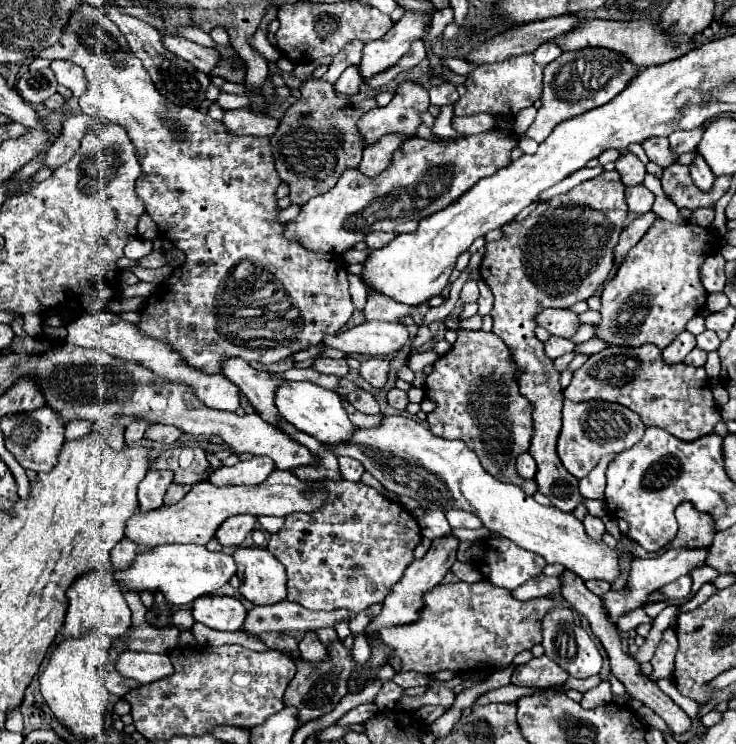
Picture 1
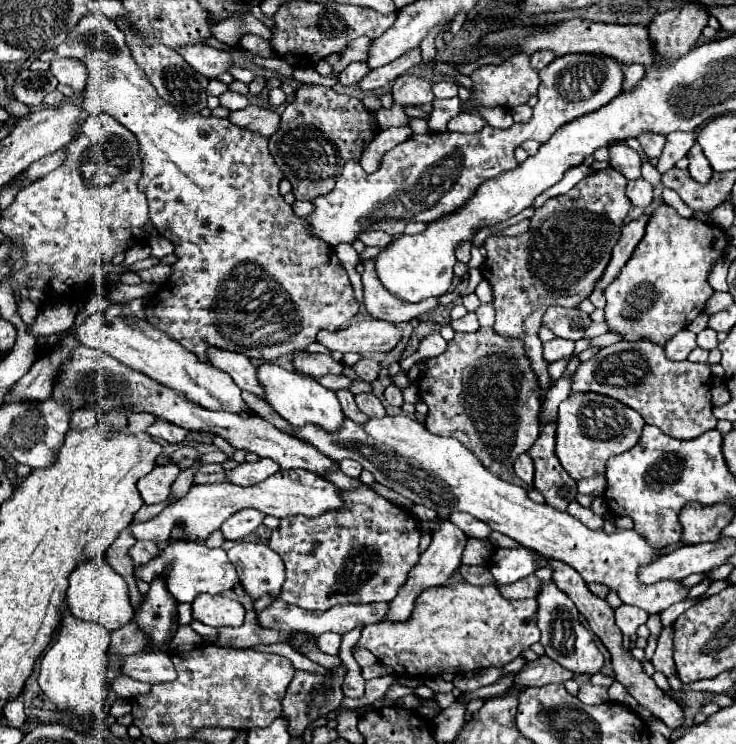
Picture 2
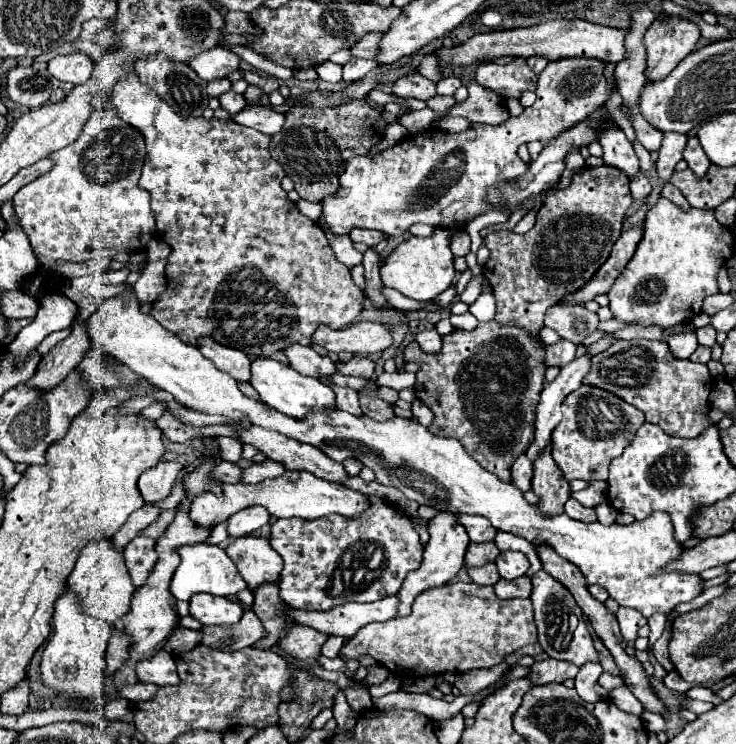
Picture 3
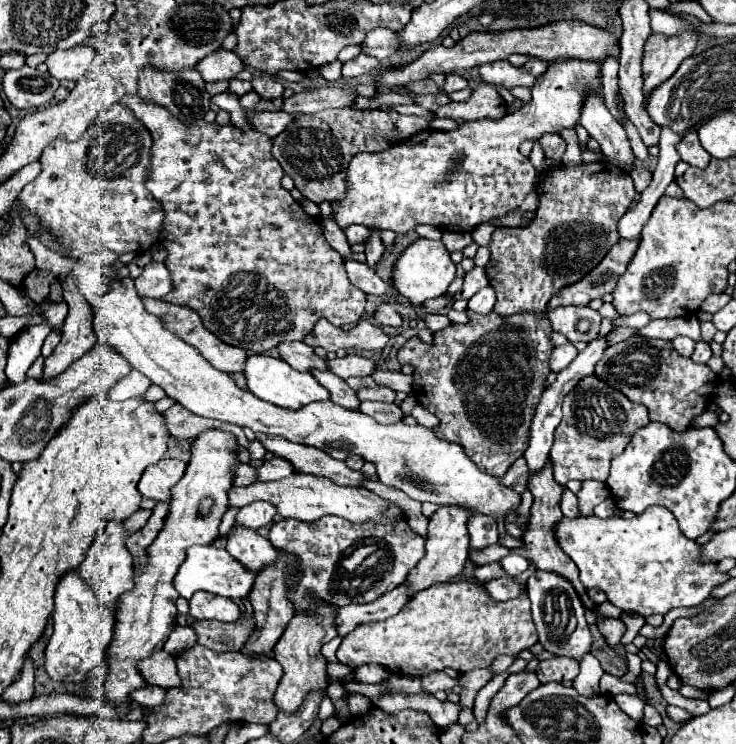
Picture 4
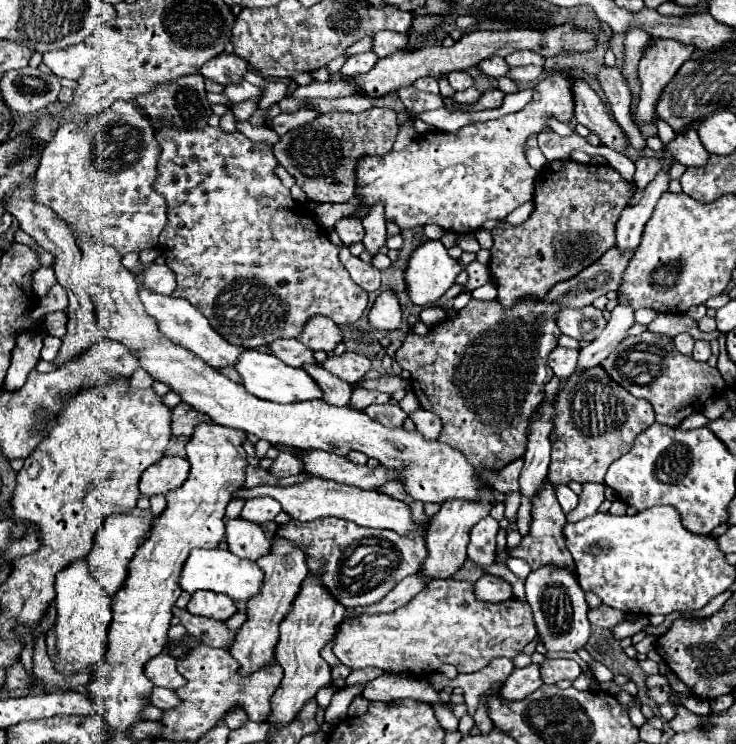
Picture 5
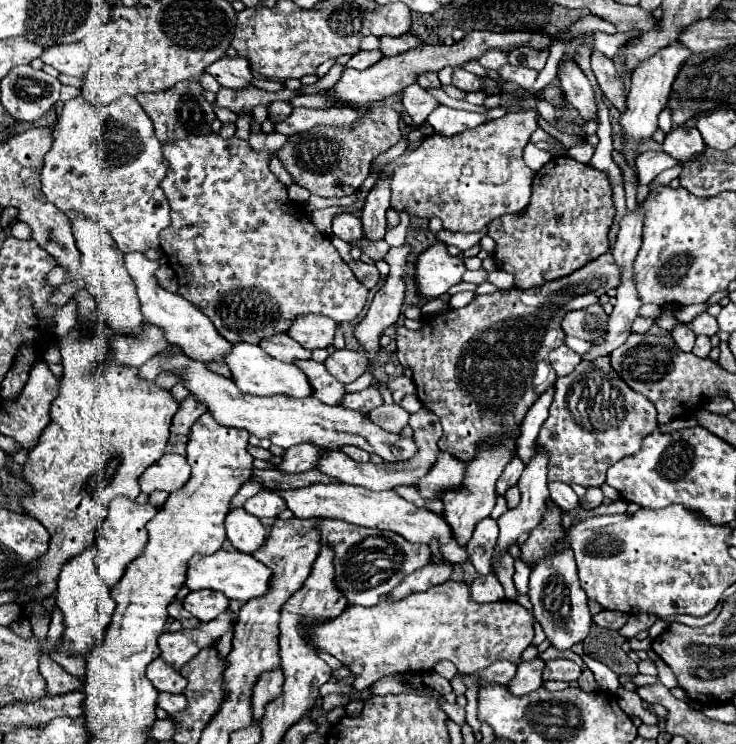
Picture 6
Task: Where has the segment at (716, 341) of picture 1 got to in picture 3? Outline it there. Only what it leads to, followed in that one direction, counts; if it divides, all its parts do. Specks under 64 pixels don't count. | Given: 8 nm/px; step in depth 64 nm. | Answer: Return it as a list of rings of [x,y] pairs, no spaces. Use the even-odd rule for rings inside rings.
[[[710,324],[704,328],[698,328],[696,336],[698,336],[698,342],[702,346],[714,346],[714,342],[716,342],[716,330]]]

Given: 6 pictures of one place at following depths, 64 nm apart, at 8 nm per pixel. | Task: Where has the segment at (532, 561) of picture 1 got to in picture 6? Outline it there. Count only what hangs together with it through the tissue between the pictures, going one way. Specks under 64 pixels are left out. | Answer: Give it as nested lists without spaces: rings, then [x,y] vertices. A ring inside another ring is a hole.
[[[518,560],[514,566],[516,566],[516,574],[514,574],[516,590],[518,590],[520,594],[528,594],[528,576],[530,576],[530,568],[528,568],[522,560]]]

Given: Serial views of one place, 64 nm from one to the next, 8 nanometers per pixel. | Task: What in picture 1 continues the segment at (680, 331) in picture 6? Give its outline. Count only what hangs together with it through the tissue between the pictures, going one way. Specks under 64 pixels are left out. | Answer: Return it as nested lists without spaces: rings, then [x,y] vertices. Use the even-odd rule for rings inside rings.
[[[684,330],[684,332],[680,332],[680,336],[676,336],[676,338],[672,340],[670,346],[666,346],[666,348],[662,350],[662,356],[664,356],[664,360],[666,360],[668,364],[678,364],[678,362],[682,362],[682,360],[686,358],[686,354],[688,354],[694,346],[696,346],[696,336]]]

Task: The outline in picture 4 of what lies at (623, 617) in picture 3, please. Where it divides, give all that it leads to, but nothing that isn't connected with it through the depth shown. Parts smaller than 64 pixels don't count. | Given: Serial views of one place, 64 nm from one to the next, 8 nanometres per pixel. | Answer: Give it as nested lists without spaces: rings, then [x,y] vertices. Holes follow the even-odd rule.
[[[624,612],[620,620],[626,624],[626,634],[622,636],[622,644],[626,646],[626,644],[630,644],[634,640],[634,636],[638,634],[638,630],[644,626],[644,618],[636,616],[632,612]]]

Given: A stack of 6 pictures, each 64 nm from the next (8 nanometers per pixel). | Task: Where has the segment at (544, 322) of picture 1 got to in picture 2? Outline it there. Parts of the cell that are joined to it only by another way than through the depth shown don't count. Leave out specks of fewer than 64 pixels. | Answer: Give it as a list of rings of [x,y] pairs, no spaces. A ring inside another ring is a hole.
[[[552,306],[546,310],[542,324],[560,338],[580,340],[584,336],[584,330],[592,324],[592,318],[590,318],[590,314],[586,314],[578,308]]]

